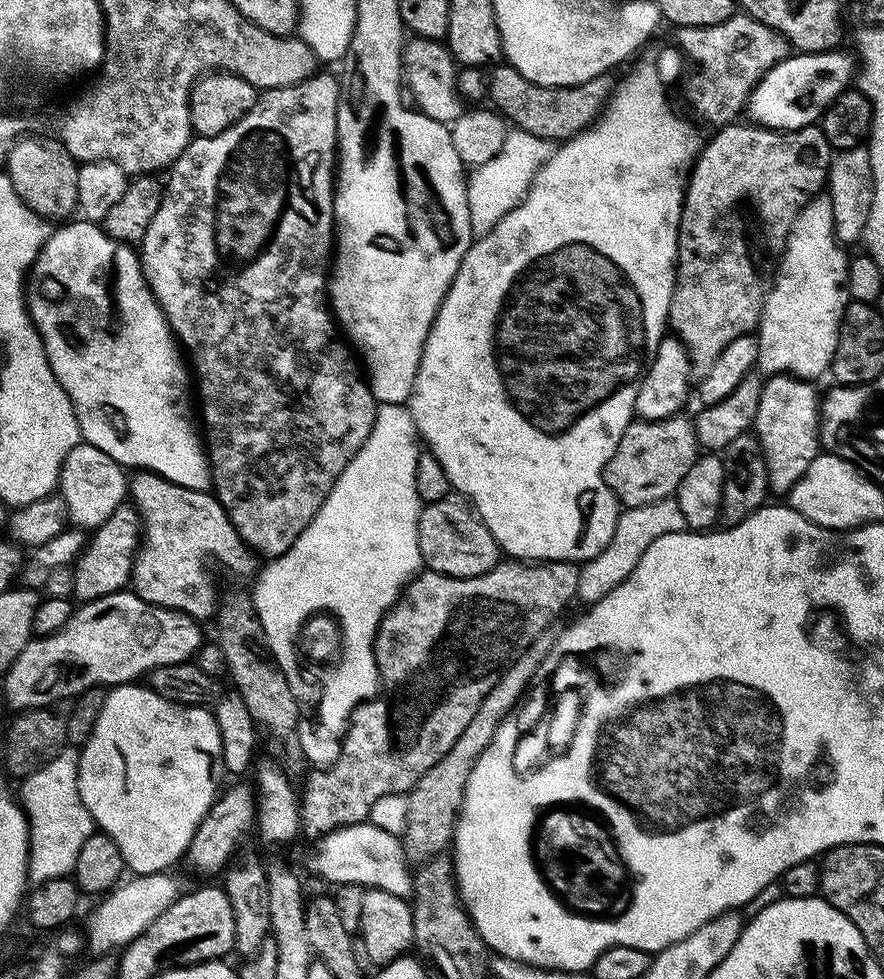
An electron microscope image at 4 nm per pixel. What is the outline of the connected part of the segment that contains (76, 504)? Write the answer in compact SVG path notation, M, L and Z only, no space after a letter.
M79 443L66 454L60 471L58 495L64 502L67 519L72 520L77 529L91 530L106 522L118 506L125 503L129 477L125 469L110 454L98 450L93 444Z

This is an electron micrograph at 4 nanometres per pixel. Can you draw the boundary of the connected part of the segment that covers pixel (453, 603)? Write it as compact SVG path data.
M549 560L547 562L504 562L492 569L491 572L475 576L474 578L454 578L441 572L431 570L421 571L408 581L401 597L388 609L386 615L380 619L380 628L376 631L376 671L378 673L379 694L370 700L363 700L362 703L352 711L352 716L348 720L348 726L342 733L340 740L340 757L329 768L309 771L310 774L304 780L304 792L299 797L300 802L300 822L305 833L309 832L313 838L319 838L328 832L333 832L335 828L345 828L351 824L362 824L368 820L370 810L374 802L378 802L387 796L399 796L406 794L458 742L458 737L462 735L462 730L470 723L470 718L474 718L474 713L478 711L478 706L482 706L482 698L490 694L494 682L498 682L500 675L508 669L508 665L513 660L527 650L530 642L542 634L549 626L555 625L556 615L564 608L564 603L575 597L578 590L579 567L570 560Z

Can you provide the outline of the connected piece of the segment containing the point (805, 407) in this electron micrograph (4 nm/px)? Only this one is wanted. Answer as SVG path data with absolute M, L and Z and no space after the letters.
M772 374L764 381L762 402L758 402L758 414L754 425L756 441L762 446L762 454L768 471L769 493L787 497L788 491L810 470L810 462L821 455L820 402L815 383L791 374Z

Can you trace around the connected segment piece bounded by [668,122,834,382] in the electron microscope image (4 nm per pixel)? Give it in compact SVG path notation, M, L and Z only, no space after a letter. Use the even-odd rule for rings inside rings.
M733 122L719 130L713 131L712 141L705 143L696 157L695 164L688 174L688 186L684 190L684 209L680 215L680 237L676 247L676 289L670 302L668 311L668 323L676 339L684 343L688 357L692 363L693 381L699 382L706 378L710 366L714 366L718 354L734 342L734 338L742 338L757 331L760 323L760 314L764 311L764 299L768 296L768 290L772 287L774 280L770 273L777 267L778 261L788 241L788 231L792 228L793 219L797 211L804 208L812 201L814 196L821 195L822 189L828 182L828 167L832 164L834 149L826 142L826 134L816 124L807 124L805 128L790 128L781 130L778 128L766 128L755 122L740 124Z

